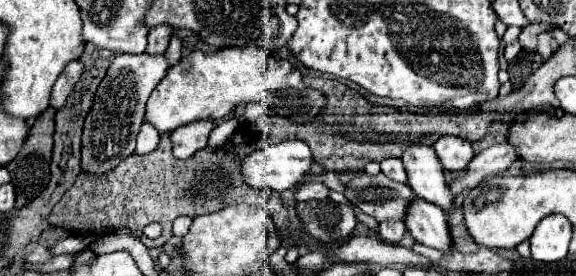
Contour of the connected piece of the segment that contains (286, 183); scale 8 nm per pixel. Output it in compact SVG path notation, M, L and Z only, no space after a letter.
M284 140L276 146L268 146L262 150L252 152L250 156L242 158L242 176L244 182L250 188L258 188L258 190L290 190L296 184L304 182L310 178L310 166L314 164L312 156L310 156L310 148L300 142L300 140Z

